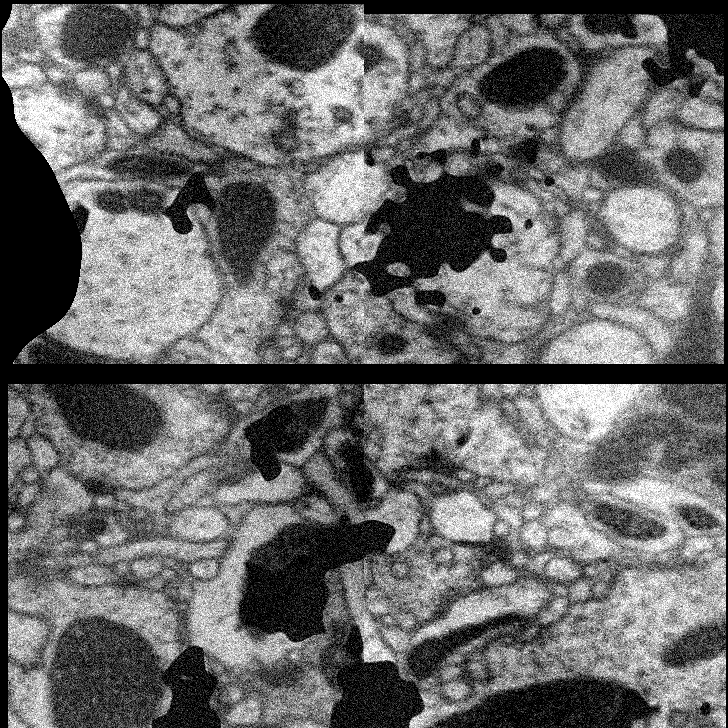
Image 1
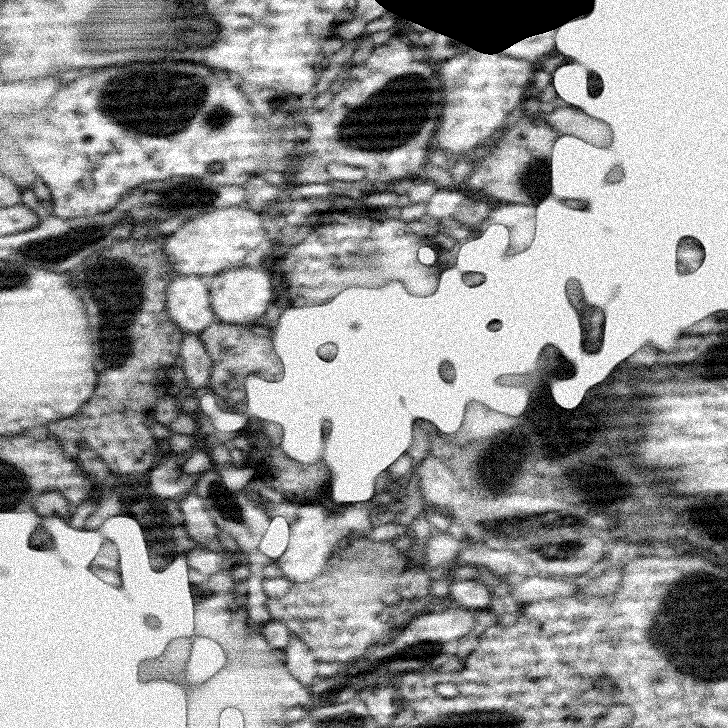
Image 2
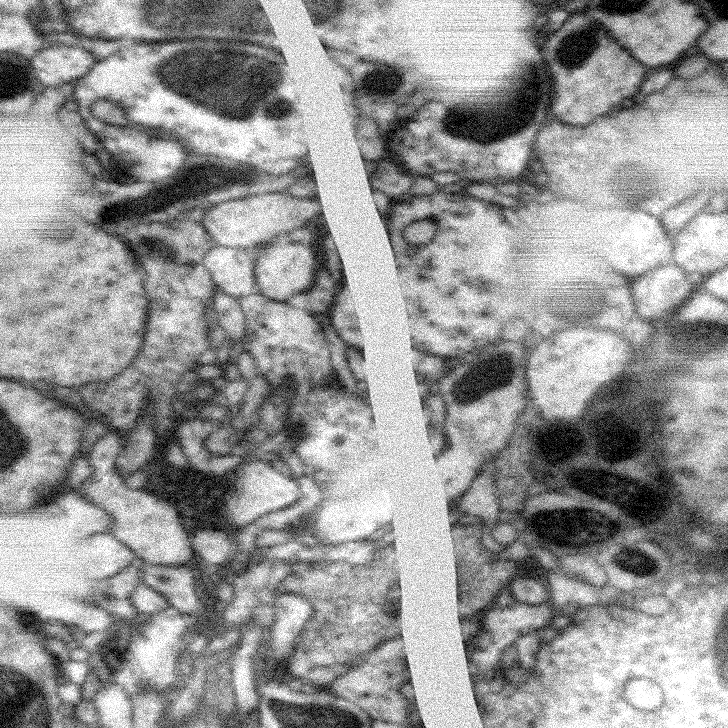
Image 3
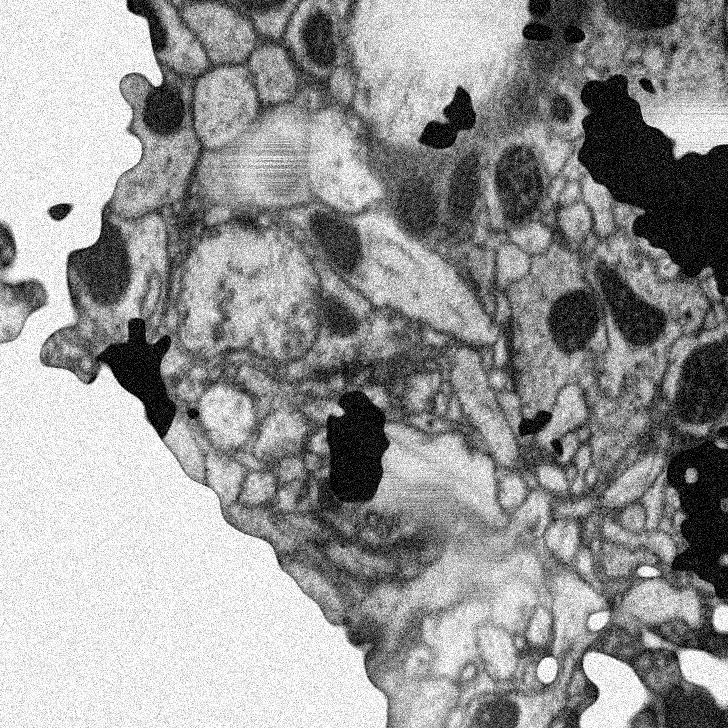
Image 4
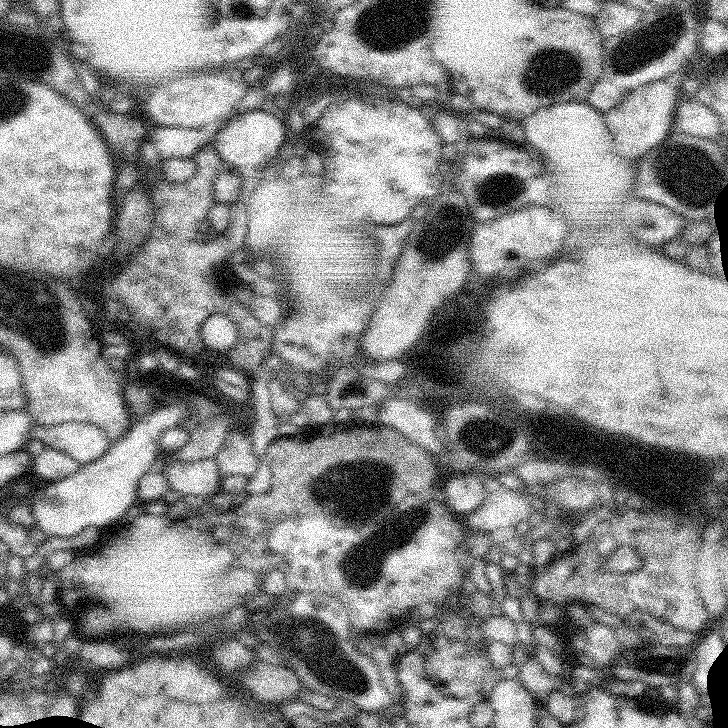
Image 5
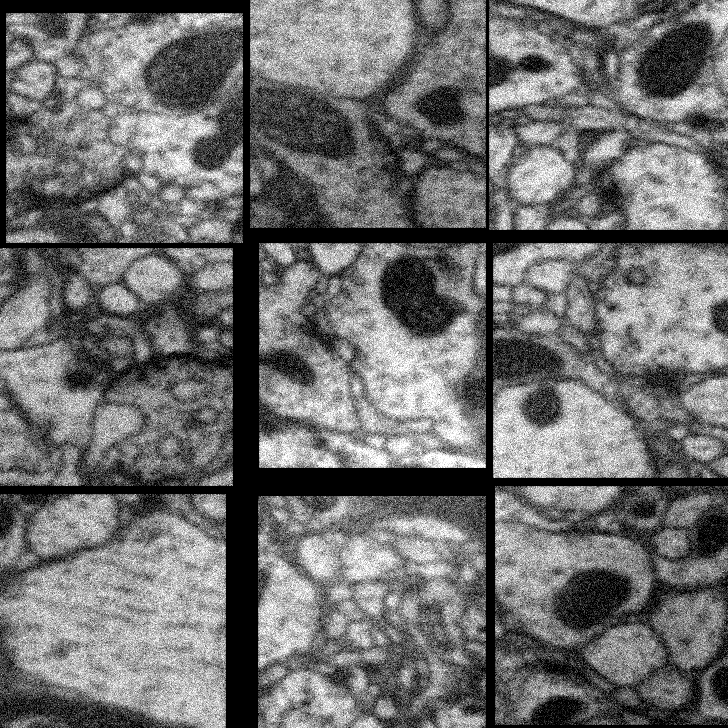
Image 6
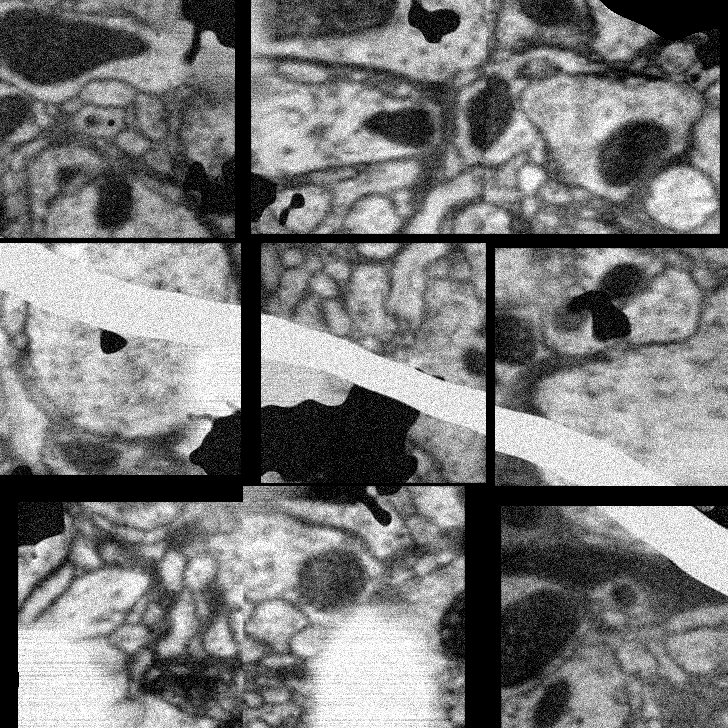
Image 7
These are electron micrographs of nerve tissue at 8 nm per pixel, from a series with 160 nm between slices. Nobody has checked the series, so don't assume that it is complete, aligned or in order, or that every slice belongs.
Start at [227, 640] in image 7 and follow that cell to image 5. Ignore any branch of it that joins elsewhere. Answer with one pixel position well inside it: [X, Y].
[54, 466]

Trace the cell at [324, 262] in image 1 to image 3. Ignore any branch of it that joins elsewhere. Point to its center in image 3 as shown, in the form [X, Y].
[233, 272]

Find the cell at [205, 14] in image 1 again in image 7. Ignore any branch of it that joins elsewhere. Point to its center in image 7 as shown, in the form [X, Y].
[110, 94]

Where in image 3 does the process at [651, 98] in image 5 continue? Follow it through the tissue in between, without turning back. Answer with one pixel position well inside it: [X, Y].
[708, 244]

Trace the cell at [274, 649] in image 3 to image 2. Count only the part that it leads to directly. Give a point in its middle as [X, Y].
[299, 661]

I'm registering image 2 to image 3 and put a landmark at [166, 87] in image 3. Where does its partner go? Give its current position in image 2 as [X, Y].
[110, 112]

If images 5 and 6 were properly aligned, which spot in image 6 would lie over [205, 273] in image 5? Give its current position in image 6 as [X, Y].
[271, 323]

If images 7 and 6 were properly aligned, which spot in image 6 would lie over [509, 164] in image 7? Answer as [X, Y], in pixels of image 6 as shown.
[700, 114]

